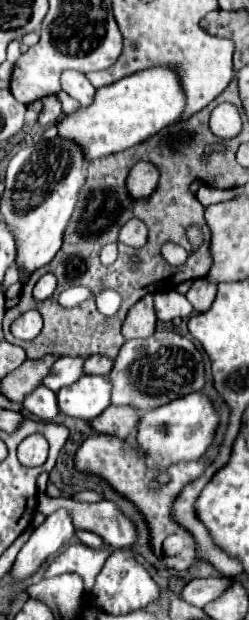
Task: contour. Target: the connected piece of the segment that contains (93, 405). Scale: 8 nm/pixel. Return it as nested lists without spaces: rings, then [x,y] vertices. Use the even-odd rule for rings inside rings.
[[[82,376],[70,386],[56,392],[62,414],[92,420],[110,406],[110,382],[102,376]]]

